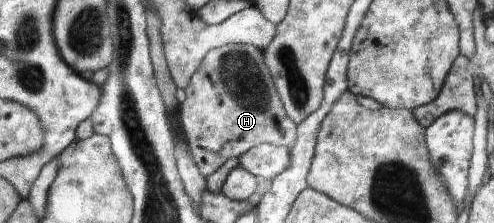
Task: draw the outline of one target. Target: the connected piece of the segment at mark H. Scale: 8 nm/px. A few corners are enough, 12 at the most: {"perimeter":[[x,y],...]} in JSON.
{"perimeter":[[252,45],[208,52],[180,104],[187,148],[207,178],[270,143],[288,118]]}

